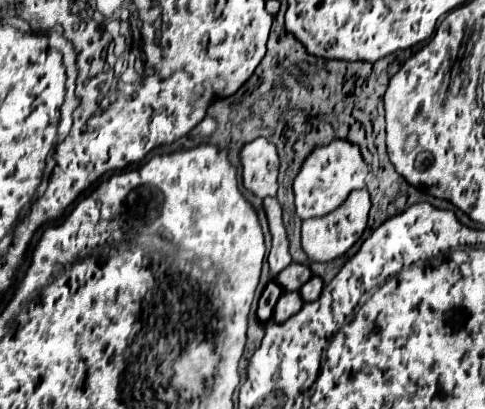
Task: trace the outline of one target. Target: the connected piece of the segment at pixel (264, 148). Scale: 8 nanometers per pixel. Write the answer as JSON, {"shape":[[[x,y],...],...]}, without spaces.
{"shape":[[[256,139],[240,151],[244,187],[256,197],[274,197],[278,183],[278,153],[266,139]]]}

